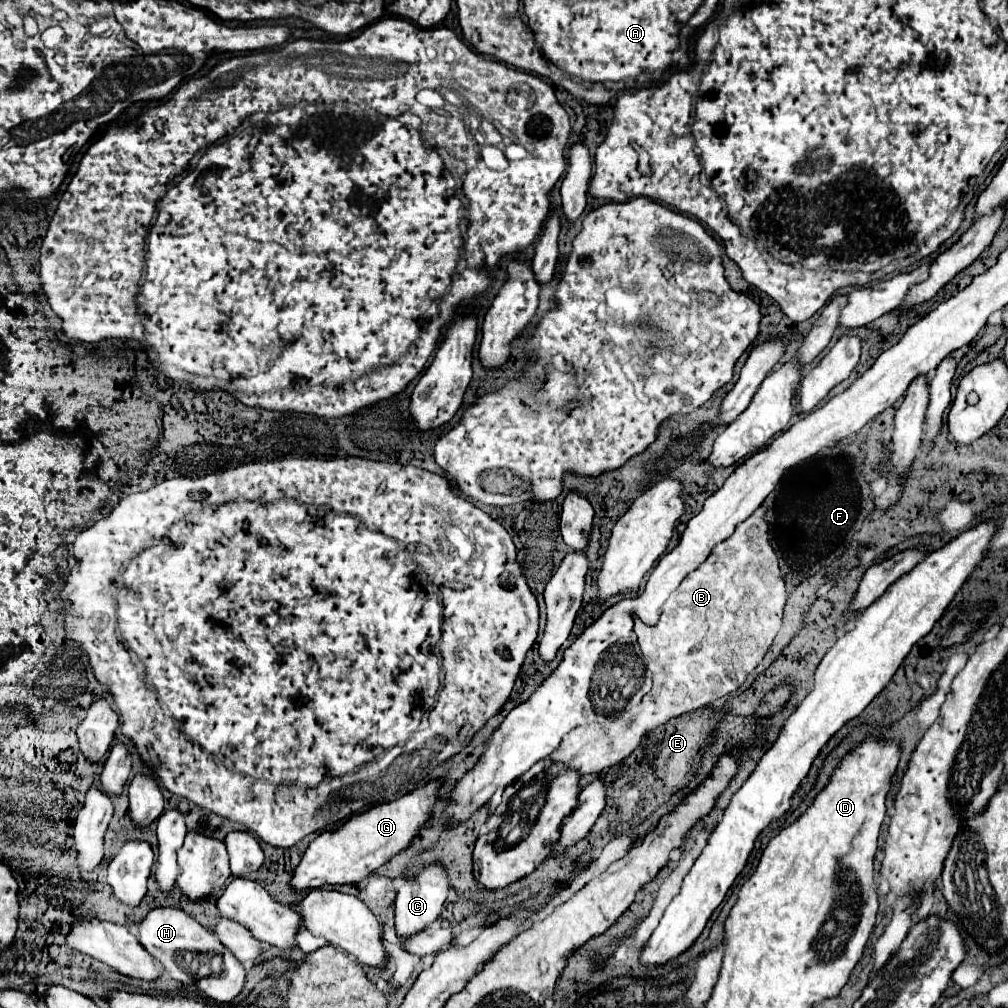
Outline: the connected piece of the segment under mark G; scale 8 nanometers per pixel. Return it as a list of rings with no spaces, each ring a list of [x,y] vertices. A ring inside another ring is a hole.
[[[432,781],[396,801],[376,805],[370,811],[348,819],[338,831],[320,833],[308,845],[288,885],[294,891],[308,891],[324,885],[352,885],[366,879],[392,855],[408,847],[408,843],[418,835],[420,827],[426,823],[430,815],[430,809],[434,807],[434,803],[438,803],[440,785],[440,781]]]

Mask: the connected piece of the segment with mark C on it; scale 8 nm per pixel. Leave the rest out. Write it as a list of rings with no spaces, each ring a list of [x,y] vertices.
[[[428,865],[416,879],[402,881],[398,893],[396,893],[396,935],[400,939],[408,939],[426,927],[430,927],[446,901],[448,895],[448,883],[446,883],[446,869],[442,865]]]

